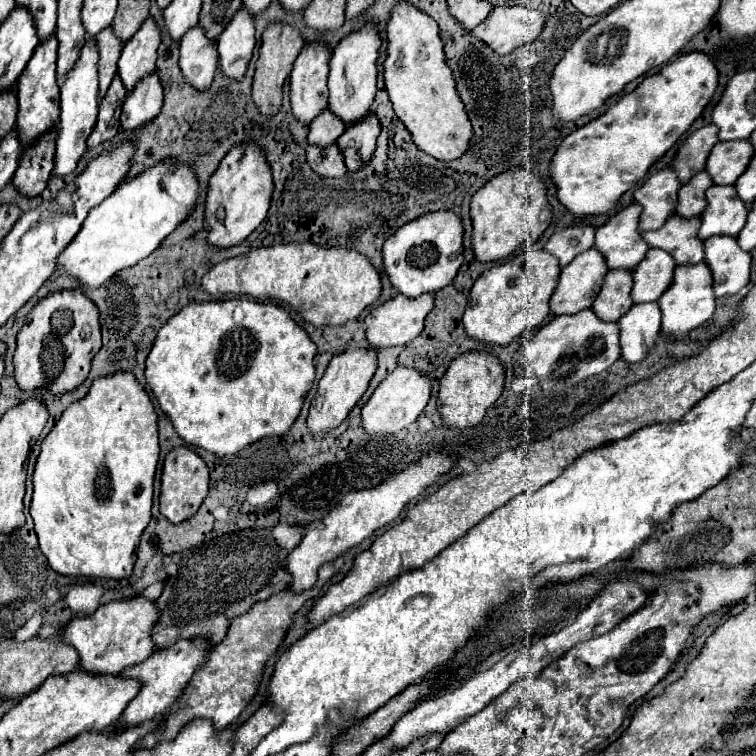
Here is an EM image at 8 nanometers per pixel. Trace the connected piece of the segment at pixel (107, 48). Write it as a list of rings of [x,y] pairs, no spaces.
[[[112,26],[104,28],[100,34],[96,34],[98,40],[98,52],[100,52],[100,98],[104,98],[114,74],[116,74],[116,64],[120,58],[120,52],[124,48],[124,42],[112,32]]]

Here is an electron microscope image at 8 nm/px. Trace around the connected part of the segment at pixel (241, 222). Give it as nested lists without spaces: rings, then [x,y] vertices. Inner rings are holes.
[[[240,142],[222,158],[218,170],[210,178],[210,190],[206,198],[208,244],[216,248],[238,246],[266,218],[274,182],[272,168],[264,156],[264,150],[256,142]]]

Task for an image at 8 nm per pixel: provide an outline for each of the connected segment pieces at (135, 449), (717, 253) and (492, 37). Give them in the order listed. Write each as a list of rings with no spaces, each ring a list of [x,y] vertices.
[[[132,372],[96,378],[88,394],[64,410],[50,434],[42,440],[32,476],[34,494],[30,504],[40,550],[56,572],[64,576],[112,580],[122,580],[132,574],[140,536],[150,522],[158,452],[158,418],[154,404]]]
[[[712,236],[704,242],[706,258],[714,276],[716,298],[736,294],[750,280],[750,252],[738,246],[734,236]]]
[[[498,6],[488,20],[476,26],[474,36],[488,42],[494,52],[510,54],[514,48],[534,42],[544,30],[546,14],[526,6]]]

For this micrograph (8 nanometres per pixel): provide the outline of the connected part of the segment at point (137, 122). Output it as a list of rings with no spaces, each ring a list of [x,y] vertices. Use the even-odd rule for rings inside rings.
[[[158,70],[144,76],[130,92],[122,106],[120,126],[124,130],[136,130],[156,118],[156,114],[162,108],[164,100],[164,88],[158,76]]]

